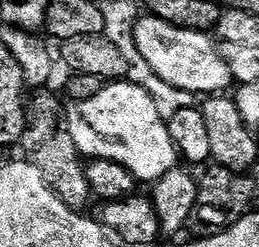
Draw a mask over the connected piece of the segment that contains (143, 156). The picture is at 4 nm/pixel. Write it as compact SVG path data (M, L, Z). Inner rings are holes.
M118 79L102 87L99 95L91 95L91 99L72 102L67 109L67 123L71 131L71 139L75 139L75 147L80 151L82 158L111 159L127 167L127 171L131 171L131 175L136 177L138 182L152 183L167 175L167 171L178 168L179 154L169 134L166 118L153 102L153 97L145 86L138 85L132 80Z

